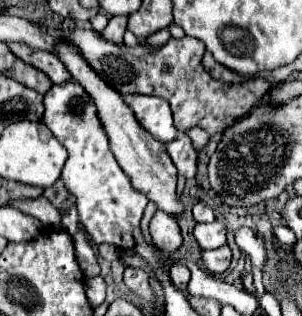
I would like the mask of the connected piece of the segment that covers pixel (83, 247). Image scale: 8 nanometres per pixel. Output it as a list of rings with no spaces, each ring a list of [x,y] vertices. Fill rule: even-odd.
[[[83,229],[73,237],[73,243],[75,243],[75,257],[77,257],[77,261],[79,261],[79,267],[81,267],[83,275],[85,275],[85,277],[99,275],[99,263],[97,263],[95,249],[93,249],[91,243],[87,241]]]

